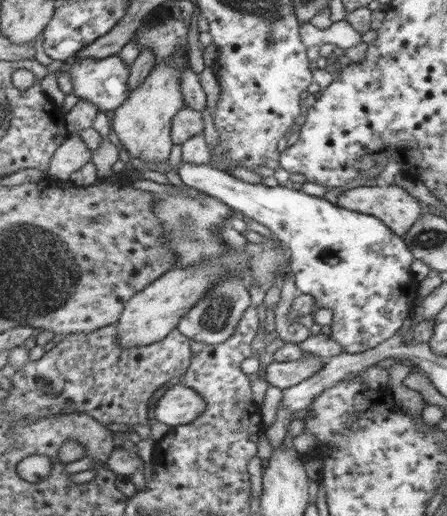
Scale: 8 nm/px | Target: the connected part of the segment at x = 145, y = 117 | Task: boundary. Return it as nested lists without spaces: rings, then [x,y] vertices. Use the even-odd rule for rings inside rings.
[[[167,58],[152,67],[138,88],[132,89],[129,97],[123,101],[119,109],[114,111],[112,129],[119,144],[133,159],[143,163],[165,163],[171,151],[169,123],[181,109],[181,93],[179,93],[179,74],[182,73],[177,60]]]

